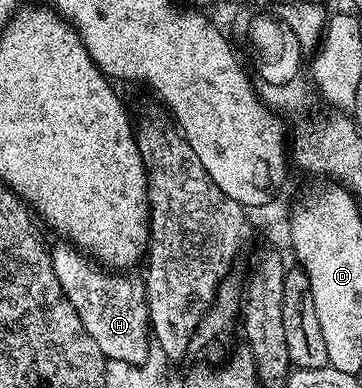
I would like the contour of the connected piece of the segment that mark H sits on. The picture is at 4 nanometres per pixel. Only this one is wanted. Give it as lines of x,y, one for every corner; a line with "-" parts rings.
59,241
56,247
50,248
53,261
53,273
57,273
57,281
61,281
61,289
65,289
65,297
77,309
77,317
81,317
81,325
85,325
85,333
101,345
101,353
108,360
128,365
143,365
148,362
147,354
153,351
153,336
151,322
147,312
147,288
142,282
130,279
130,274
116,273
111,269
104,269
95,259
88,257
80,248
67,241

